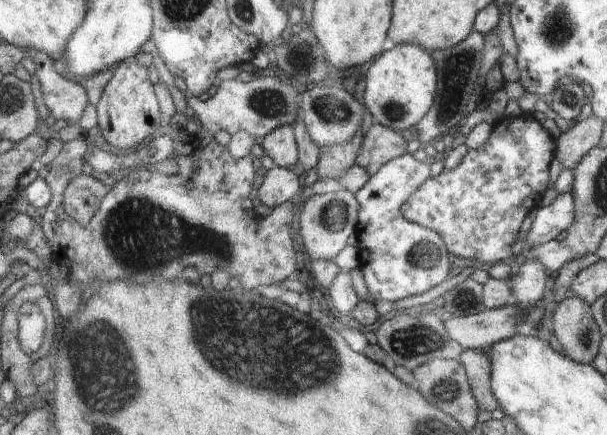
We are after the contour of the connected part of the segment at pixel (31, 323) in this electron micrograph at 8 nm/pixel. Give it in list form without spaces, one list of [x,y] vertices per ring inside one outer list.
[[[26,303],[20,312],[20,340],[25,352],[37,352],[43,342],[45,334],[49,334],[49,324],[45,312],[34,303]]]

